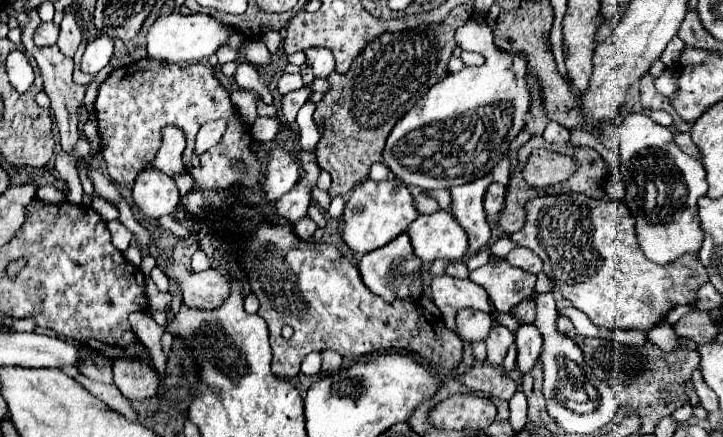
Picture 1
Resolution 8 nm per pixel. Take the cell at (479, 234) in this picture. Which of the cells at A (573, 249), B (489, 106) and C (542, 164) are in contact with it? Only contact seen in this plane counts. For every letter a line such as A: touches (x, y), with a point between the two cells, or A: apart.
A: apart
B: touches (471, 181)
C: apart

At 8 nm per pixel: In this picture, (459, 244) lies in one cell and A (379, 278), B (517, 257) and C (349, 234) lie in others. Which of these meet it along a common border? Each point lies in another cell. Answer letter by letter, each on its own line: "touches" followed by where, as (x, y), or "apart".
A: touches (412, 247)
B: apart
C: touches (411, 223)

